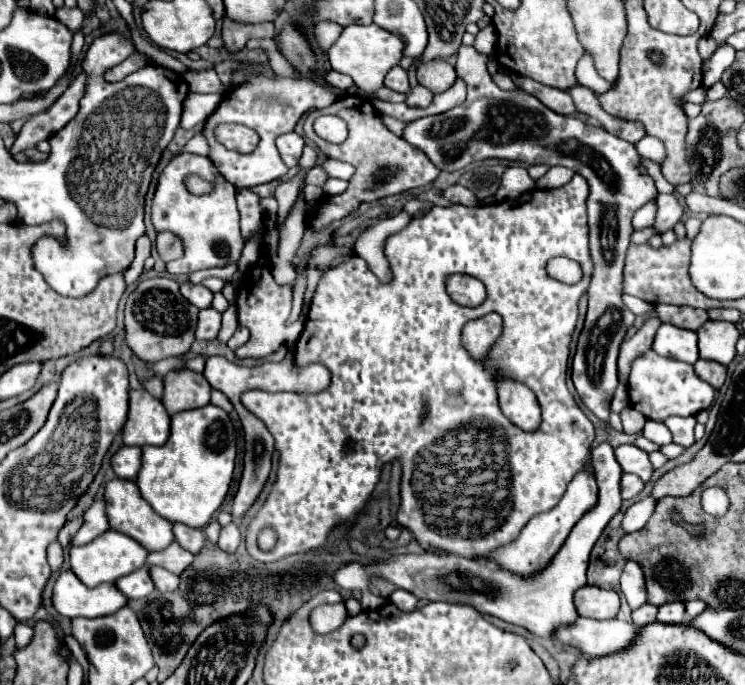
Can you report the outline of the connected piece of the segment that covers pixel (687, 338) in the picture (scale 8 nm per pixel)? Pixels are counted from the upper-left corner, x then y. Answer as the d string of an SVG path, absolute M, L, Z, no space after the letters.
M660 324L654 338L654 352L666 358L674 358L686 364L694 364L698 360L696 332L676 328L672 324Z

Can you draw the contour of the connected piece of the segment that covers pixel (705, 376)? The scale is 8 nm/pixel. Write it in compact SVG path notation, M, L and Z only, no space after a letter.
M700 358L694 364L694 370L696 370L696 374L702 380L706 380L708 384L712 384L714 390L720 390L722 384L724 384L724 380L726 380L726 368L722 364L718 364L718 362L710 362L710 360L702 360Z

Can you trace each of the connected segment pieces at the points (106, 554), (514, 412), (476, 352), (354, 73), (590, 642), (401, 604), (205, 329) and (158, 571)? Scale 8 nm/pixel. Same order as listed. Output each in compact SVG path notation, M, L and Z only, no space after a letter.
M108 530L102 536L98 536L96 540L92 540L90 544L84 546L72 546L70 548L70 566L72 572L90 588L96 588L102 582L116 582L120 576L126 576L138 568L142 568L146 564L146 556L148 550L142 548L134 538L116 532L116 530Z
M496 376L496 392L500 410L504 416L518 424L522 430L536 430L540 424L540 406L536 396L530 388L526 388L522 382Z
M486 314L484 318L470 320L462 330L462 346L470 352L476 362L486 362L492 346L502 334L502 316Z
M352 24L352 26L346 26L340 38L332 44L332 48L328 50L328 58L334 70L352 76L358 88L362 88L368 94L374 94L384 84L384 76L388 74L388 70L400 64L404 56L402 50L404 50L404 42L400 36L376 24L368 24L368 26Z
M578 618L570 626L558 628L554 634L556 640L578 648L580 652L598 658L608 656L612 652L622 652L622 648L630 648L634 636L638 636L640 628L622 620L590 620Z
M396 590L396 592L392 592L390 602L396 604L402 611L410 612L416 609L420 600L416 596L412 596L410 592L406 592L406 590Z
M212 306L200 310L196 338L200 338L200 340L214 340L218 336L218 330L220 330L220 320L222 320L222 314L218 310L214 310Z
M152 566L150 574L152 574L152 580L160 592L174 592L174 588L178 588L180 578L176 574L172 574L160 566Z

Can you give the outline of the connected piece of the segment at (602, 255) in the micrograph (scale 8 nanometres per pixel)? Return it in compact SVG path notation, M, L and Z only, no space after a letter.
M462 44L458 48L456 72L468 84L468 96L464 104L436 116L424 116L408 122L404 126L402 138L424 150L440 170L460 170L476 160L504 158L524 164L548 166L558 162L588 180L588 228L594 270L588 288L588 314L584 332L580 334L576 356L572 360L572 382L584 406L600 422L608 424L610 402L618 386L618 348L626 336L626 330L634 324L636 318L622 302L622 268L626 250L630 246L630 236L634 232L632 216L638 208L656 196L656 186L632 142L626 142L606 132L604 128L584 124L572 116L556 114L522 88L498 88L486 70L488 58L490 56L478 54L474 46Z

